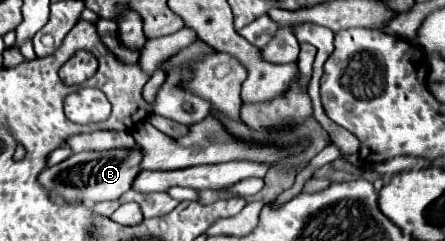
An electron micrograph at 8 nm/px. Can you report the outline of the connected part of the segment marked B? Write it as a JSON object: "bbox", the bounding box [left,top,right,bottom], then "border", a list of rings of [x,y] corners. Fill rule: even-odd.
{"bbox":[39,148,143,206],"border":[[[113,148],[113,150],[85,150],[79,154],[71,154],[65,162],[51,166],[41,172],[39,182],[53,194],[65,202],[83,202],[93,206],[101,200],[117,200],[121,194],[133,188],[133,176],[141,172],[143,150],[135,148]]]}

